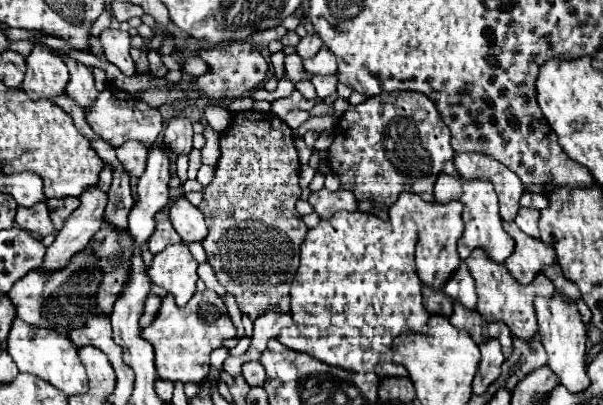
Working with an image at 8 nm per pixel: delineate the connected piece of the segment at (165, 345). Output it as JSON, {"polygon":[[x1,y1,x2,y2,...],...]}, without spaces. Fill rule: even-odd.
{"polygon":[[204,290,196,292,184,308,176,306,174,296,168,294,162,300,162,306,148,328,142,330,142,338,146,338,156,352,156,370,162,380,168,382,202,382,210,372,210,352,220,348,226,338,234,338,236,328,230,322,224,302,216,292]]}

